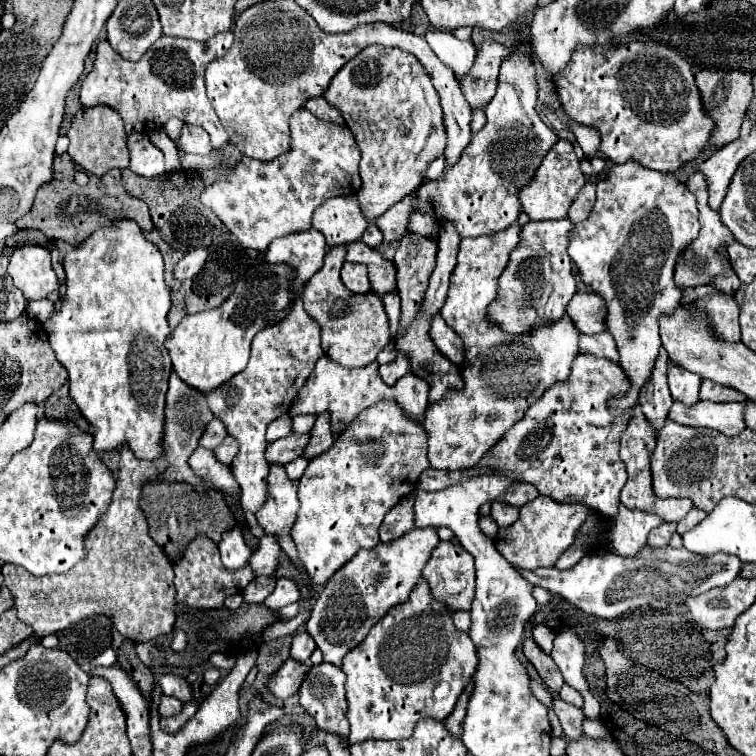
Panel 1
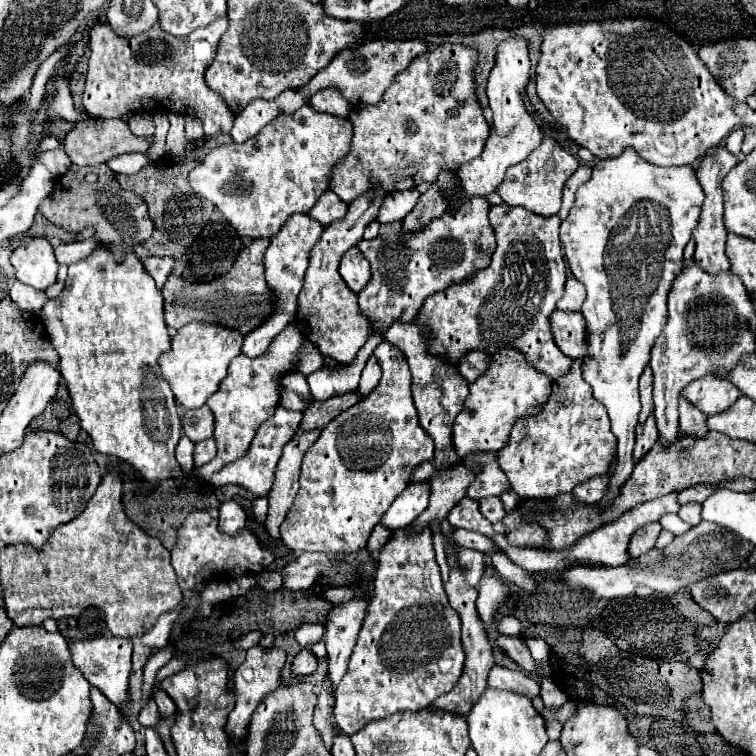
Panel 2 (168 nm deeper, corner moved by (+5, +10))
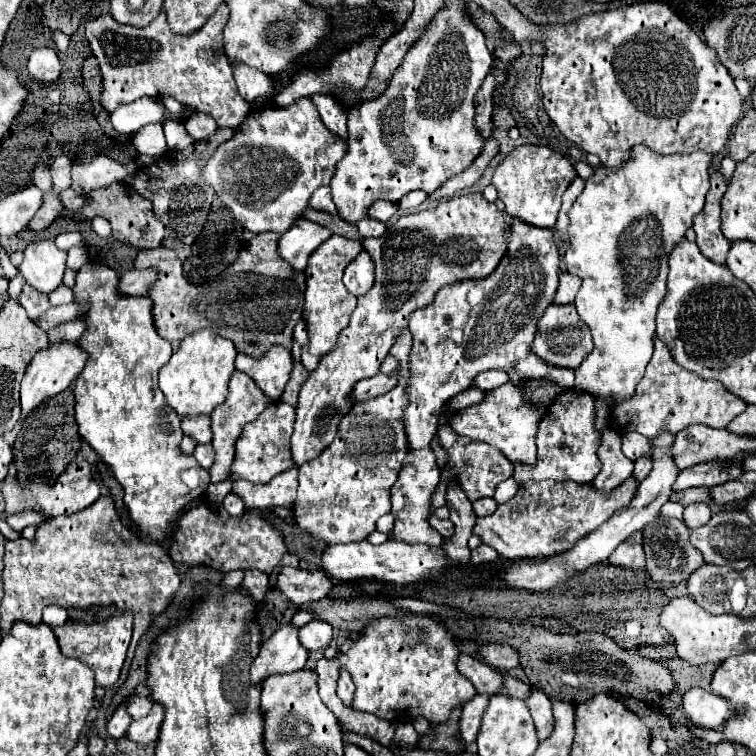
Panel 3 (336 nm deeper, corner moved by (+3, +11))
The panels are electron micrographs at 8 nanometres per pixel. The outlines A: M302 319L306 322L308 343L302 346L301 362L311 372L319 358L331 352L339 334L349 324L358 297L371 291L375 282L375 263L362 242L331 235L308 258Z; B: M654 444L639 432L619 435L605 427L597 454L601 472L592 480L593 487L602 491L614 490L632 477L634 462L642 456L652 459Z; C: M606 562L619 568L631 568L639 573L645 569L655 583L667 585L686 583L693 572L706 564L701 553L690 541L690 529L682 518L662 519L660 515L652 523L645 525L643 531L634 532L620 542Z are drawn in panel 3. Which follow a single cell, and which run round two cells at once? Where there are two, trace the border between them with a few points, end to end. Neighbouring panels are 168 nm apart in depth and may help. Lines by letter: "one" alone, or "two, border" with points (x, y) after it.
A: two, border (364, 249), (343, 269), (341, 277), (344, 286), (357, 297)
B: two, border (621, 436), (621, 450), (633, 462)
C: two, border (642, 531), (642, 550), (644, 568)

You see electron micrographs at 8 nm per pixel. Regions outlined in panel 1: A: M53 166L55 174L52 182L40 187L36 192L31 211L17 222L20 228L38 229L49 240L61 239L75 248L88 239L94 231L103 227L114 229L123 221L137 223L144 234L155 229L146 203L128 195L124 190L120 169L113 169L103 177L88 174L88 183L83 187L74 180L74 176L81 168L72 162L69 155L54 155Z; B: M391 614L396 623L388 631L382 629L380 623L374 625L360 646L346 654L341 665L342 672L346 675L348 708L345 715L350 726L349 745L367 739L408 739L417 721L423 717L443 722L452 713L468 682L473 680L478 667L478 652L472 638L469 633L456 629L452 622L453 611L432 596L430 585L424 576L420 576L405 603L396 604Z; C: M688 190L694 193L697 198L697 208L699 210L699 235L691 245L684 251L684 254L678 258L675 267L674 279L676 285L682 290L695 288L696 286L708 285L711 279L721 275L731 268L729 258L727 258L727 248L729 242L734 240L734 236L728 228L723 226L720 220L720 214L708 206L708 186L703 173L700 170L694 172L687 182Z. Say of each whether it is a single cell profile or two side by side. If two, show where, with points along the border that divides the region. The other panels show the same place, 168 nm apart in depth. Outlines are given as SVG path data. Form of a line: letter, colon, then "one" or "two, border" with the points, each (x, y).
A: one
B: one
C: one

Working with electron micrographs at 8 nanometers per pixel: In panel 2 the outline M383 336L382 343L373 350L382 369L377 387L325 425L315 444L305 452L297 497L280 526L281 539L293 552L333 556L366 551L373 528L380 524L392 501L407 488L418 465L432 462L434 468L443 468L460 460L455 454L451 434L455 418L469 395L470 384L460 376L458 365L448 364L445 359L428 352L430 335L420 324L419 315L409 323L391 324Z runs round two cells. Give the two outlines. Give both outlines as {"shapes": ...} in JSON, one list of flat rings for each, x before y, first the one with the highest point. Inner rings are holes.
{"shapes":[[[415,316,409,323,397,322,391,324,390,329,383,335,384,340,399,348,405,355,405,360,412,377,412,397,419,417,420,428,431,436,435,444,432,466,443,468,459,462,458,454,455,454,452,445,451,434,455,418,462,411,464,401,469,395,469,383,460,376,458,365,448,364,440,356,428,352,429,332,420,324,420,316]],[[383,340,373,350,373,355,379,360,382,369,377,387,325,425,315,444,305,452,297,497,280,526,281,539,293,552,333,556,366,551,373,528,380,524,392,501,407,488,414,470,421,463,432,462,434,458,435,444,431,436,420,428,411,391,412,377,405,355,387,340]]]}

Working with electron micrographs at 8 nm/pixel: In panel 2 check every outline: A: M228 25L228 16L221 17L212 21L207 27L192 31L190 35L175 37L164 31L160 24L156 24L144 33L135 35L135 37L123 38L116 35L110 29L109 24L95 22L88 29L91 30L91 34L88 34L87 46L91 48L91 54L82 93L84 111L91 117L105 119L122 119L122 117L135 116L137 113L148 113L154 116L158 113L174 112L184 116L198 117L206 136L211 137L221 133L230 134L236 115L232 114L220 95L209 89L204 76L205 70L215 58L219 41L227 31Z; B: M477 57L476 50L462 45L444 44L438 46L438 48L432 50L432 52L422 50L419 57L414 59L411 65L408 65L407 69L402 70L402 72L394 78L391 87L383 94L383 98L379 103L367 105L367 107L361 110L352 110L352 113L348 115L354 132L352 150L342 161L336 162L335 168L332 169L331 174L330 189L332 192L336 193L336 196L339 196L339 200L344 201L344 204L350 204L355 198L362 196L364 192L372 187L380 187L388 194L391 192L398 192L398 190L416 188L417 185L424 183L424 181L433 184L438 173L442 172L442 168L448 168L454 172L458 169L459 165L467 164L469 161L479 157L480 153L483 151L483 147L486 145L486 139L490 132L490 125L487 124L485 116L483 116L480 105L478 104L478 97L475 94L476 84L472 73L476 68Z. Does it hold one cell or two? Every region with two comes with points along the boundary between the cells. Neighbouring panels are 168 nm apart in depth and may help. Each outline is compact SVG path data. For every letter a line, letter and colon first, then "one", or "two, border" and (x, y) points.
A: one
B: one

